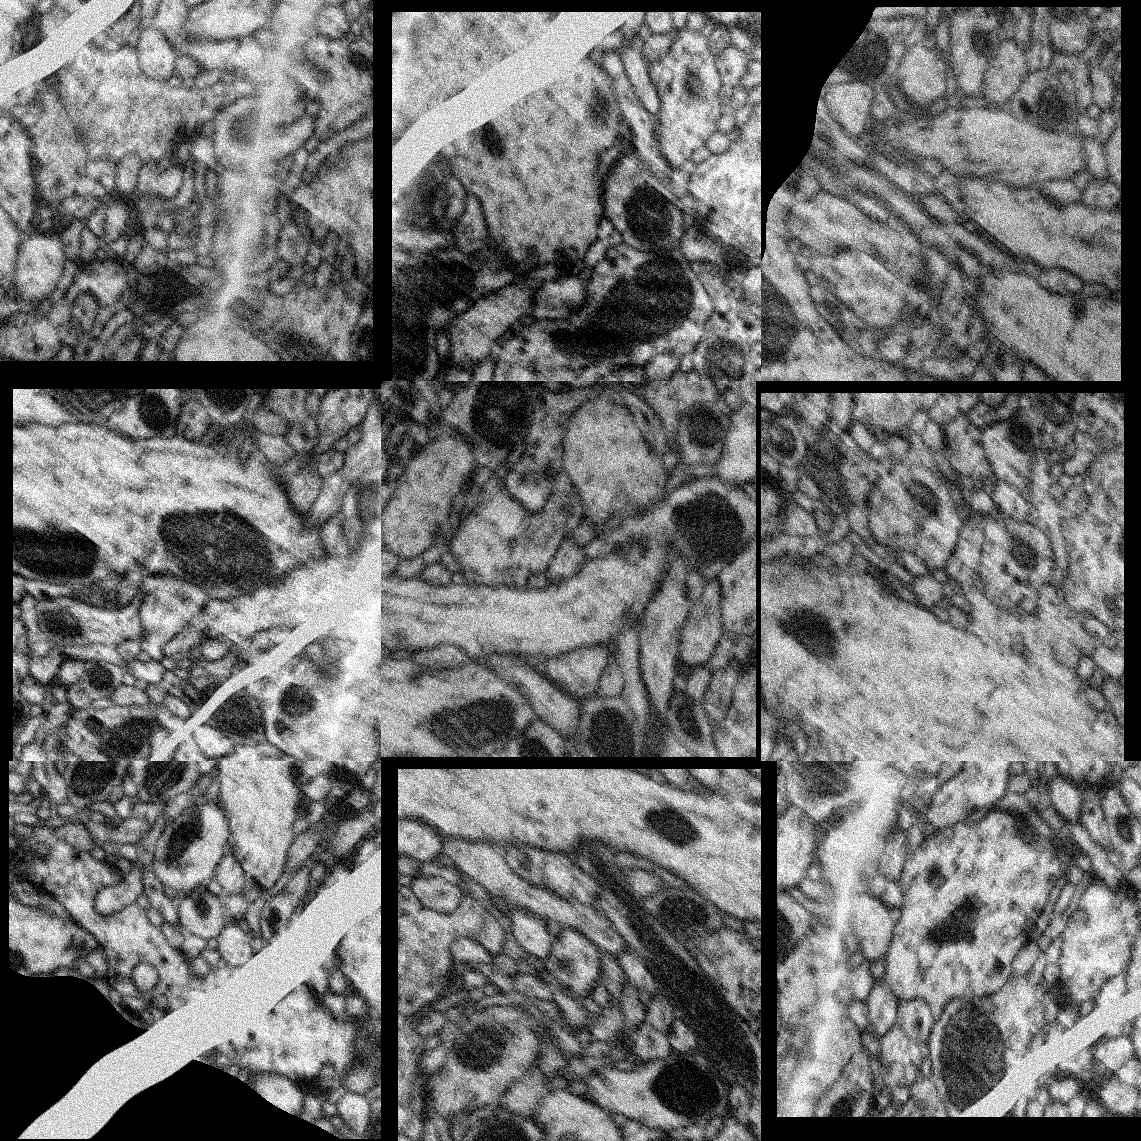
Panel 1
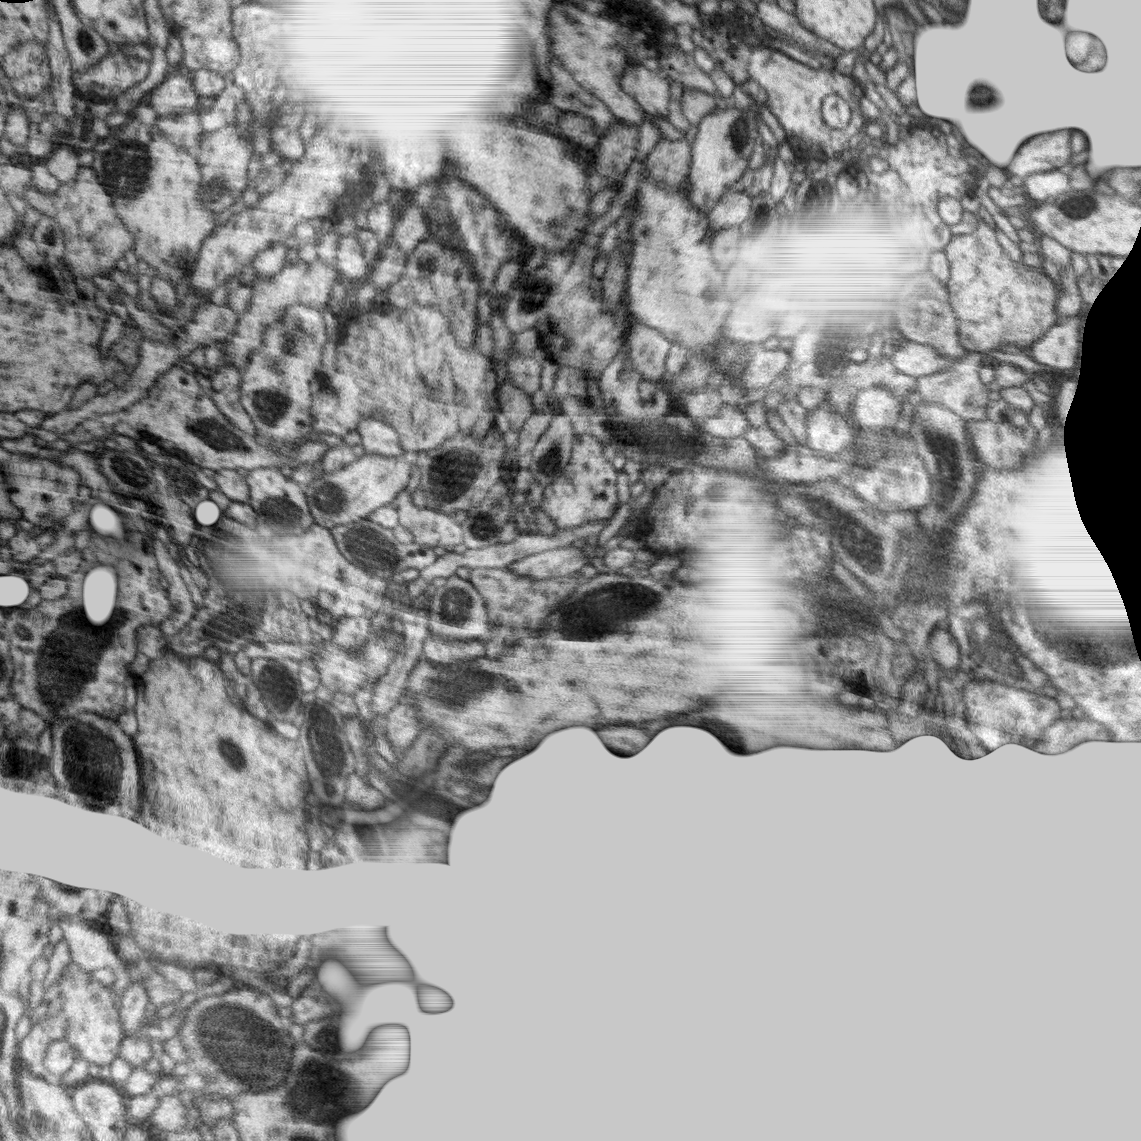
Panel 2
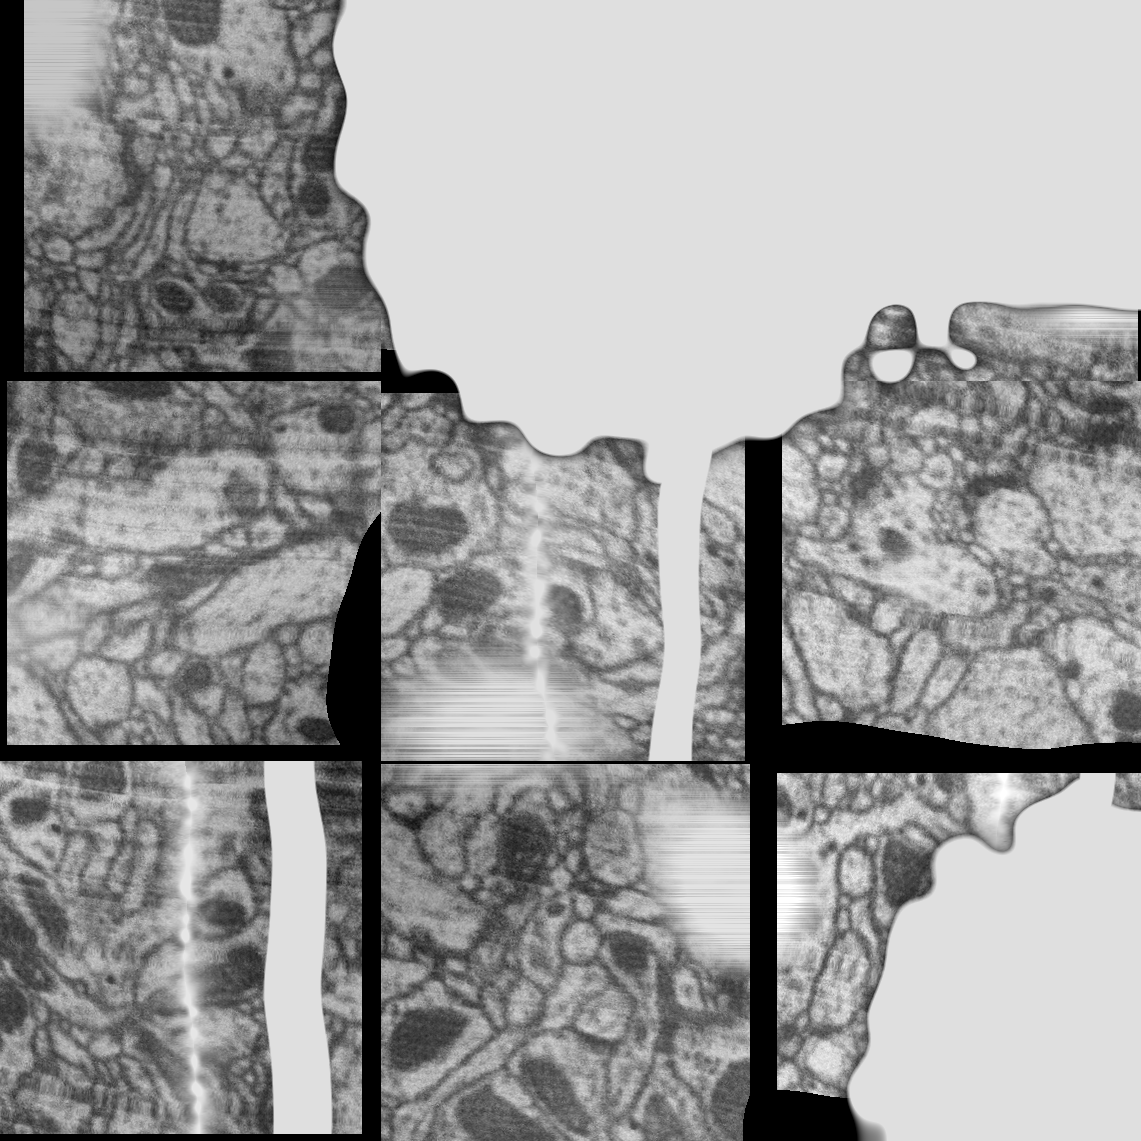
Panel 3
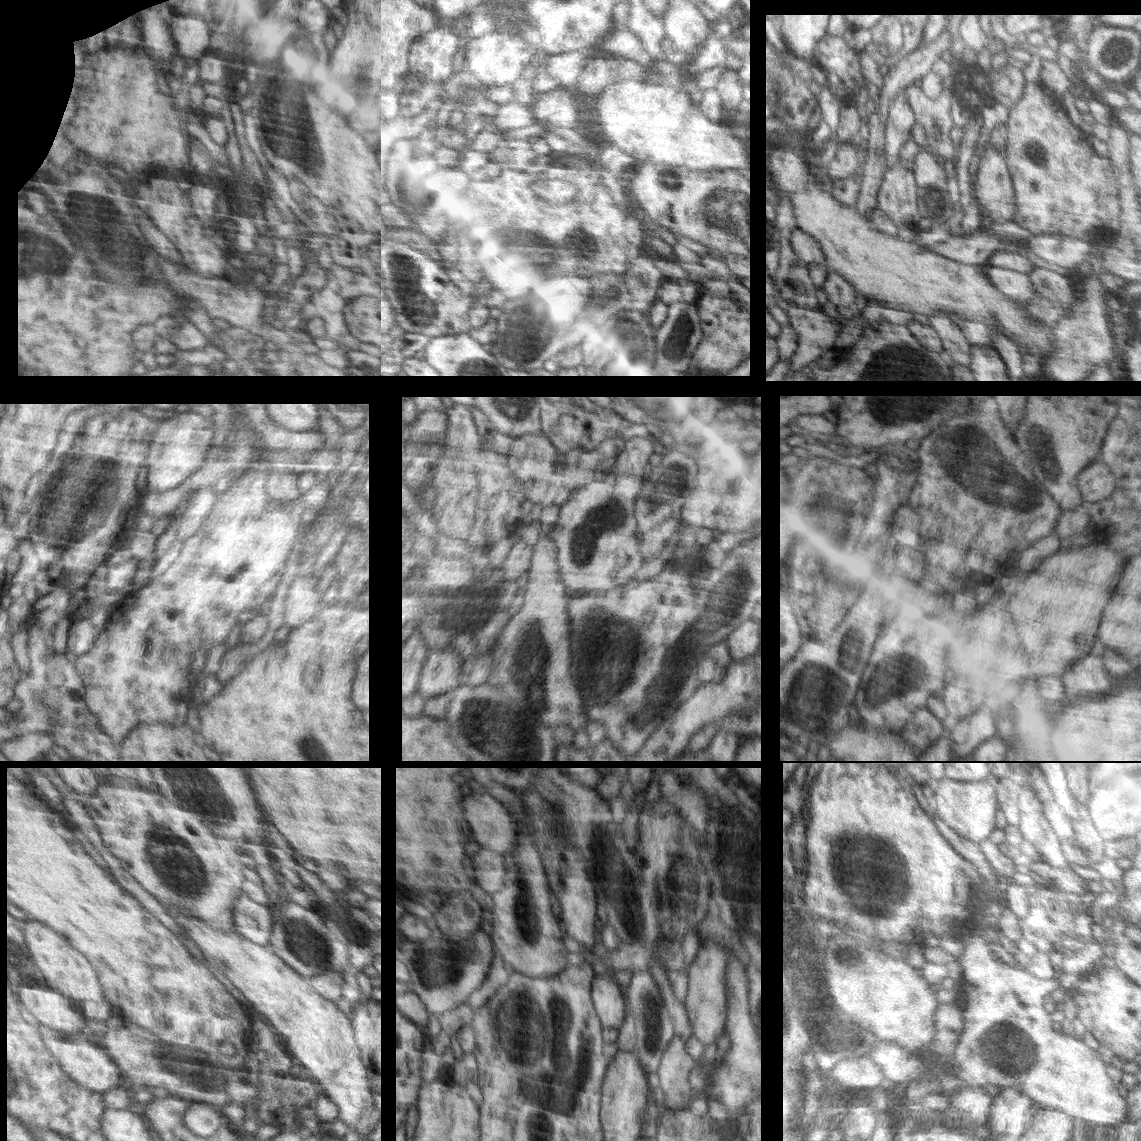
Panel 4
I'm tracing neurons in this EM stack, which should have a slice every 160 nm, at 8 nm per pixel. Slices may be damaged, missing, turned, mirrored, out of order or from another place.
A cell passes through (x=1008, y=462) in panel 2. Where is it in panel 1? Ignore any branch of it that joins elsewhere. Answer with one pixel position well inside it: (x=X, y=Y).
(x=405, y=836)

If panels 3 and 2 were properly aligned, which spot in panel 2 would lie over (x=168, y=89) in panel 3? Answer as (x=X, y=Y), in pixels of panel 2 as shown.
(x=112, y=275)

